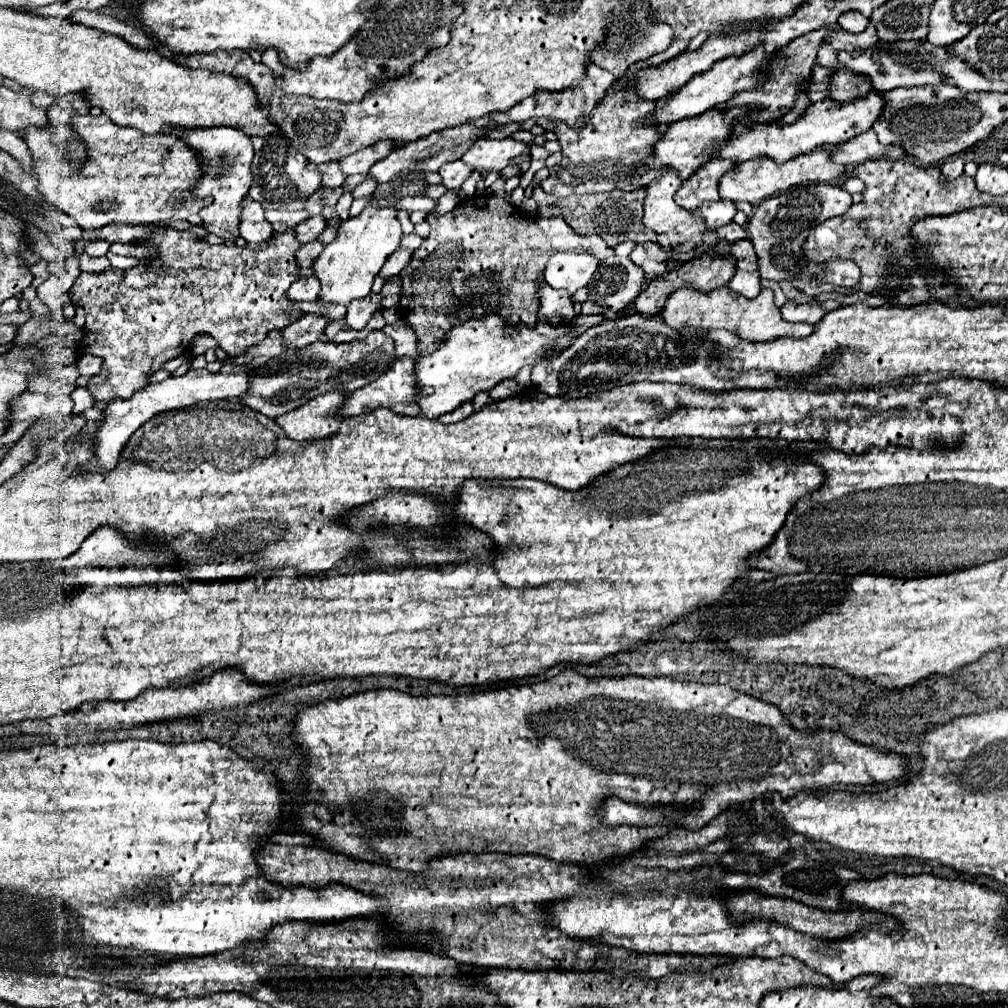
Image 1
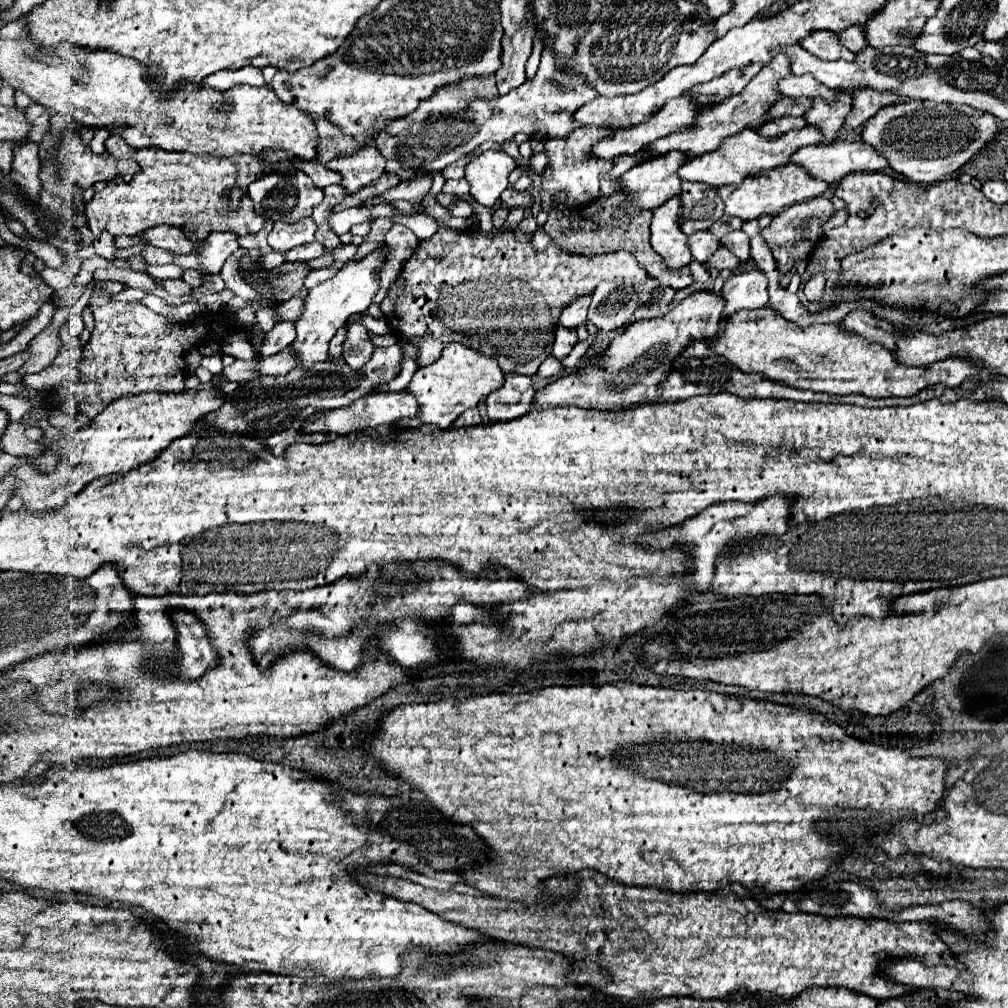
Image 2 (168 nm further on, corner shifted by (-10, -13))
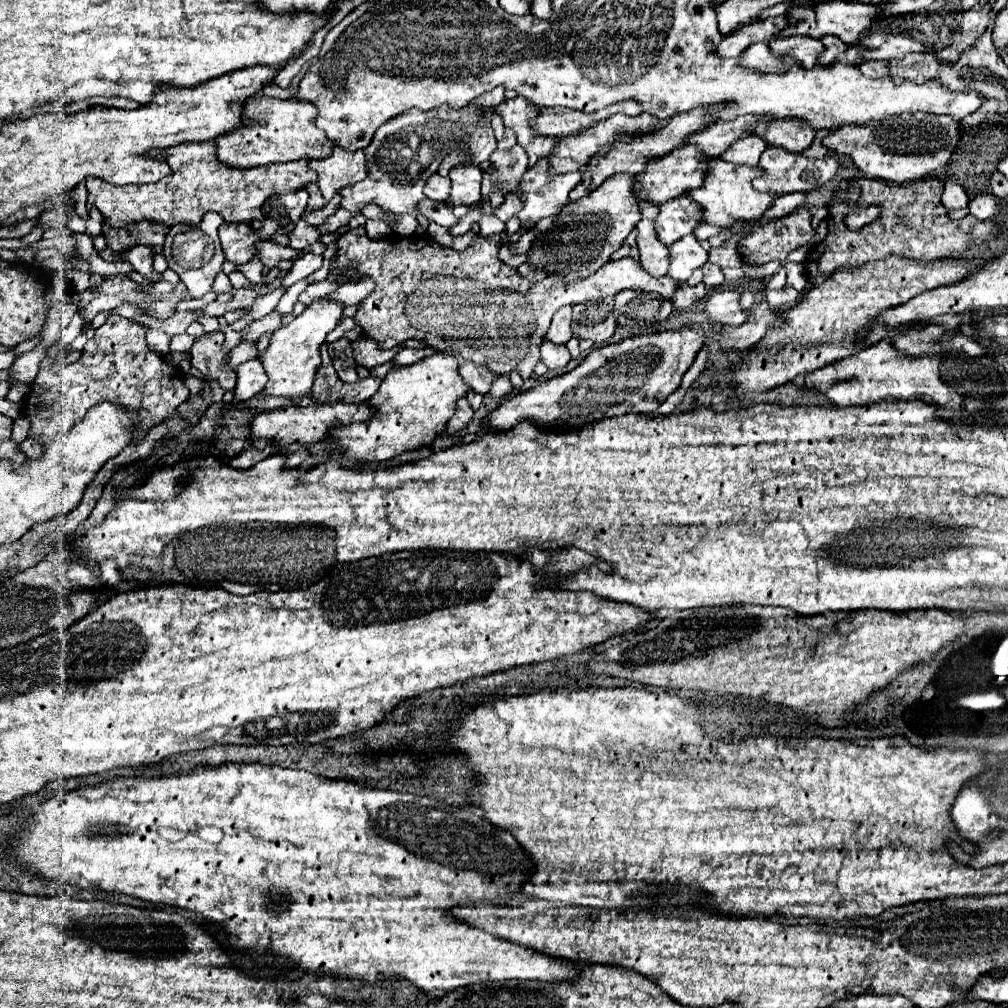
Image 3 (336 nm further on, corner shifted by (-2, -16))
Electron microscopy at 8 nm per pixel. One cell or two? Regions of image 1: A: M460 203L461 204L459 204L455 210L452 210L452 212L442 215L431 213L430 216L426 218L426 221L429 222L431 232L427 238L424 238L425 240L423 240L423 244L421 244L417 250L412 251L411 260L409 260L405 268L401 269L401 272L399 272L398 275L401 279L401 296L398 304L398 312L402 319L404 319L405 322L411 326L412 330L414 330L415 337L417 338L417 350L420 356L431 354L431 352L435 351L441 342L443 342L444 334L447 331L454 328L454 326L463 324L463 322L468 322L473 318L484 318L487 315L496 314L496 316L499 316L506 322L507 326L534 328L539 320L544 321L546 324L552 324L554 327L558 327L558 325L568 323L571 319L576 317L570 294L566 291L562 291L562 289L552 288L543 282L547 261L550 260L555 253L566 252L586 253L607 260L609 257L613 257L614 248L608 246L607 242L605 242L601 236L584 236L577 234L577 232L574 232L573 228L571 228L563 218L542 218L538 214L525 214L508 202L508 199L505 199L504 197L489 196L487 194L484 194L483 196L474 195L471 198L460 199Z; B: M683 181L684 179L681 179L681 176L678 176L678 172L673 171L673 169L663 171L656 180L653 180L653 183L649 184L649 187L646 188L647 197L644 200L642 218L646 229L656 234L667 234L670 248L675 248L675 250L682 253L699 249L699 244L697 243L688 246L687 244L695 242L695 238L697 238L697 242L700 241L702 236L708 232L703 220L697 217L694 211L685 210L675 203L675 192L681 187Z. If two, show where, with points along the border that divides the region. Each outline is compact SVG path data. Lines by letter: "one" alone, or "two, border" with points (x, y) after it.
A: two, border (543, 282), (537, 290), (540, 302), (537, 312), (539, 319)
B: one

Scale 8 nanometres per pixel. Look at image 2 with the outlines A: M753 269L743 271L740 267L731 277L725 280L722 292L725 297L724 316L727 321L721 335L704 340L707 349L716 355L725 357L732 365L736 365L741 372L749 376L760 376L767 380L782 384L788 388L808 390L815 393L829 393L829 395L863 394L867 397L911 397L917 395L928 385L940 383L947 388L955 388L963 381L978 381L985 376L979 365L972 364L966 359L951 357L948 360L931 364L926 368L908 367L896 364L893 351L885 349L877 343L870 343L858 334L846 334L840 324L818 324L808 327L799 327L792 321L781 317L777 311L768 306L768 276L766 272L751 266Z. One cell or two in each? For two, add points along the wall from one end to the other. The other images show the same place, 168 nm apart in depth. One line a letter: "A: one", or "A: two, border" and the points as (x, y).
A: two, border (767, 306), (754, 309), (739, 309), (726, 316)

